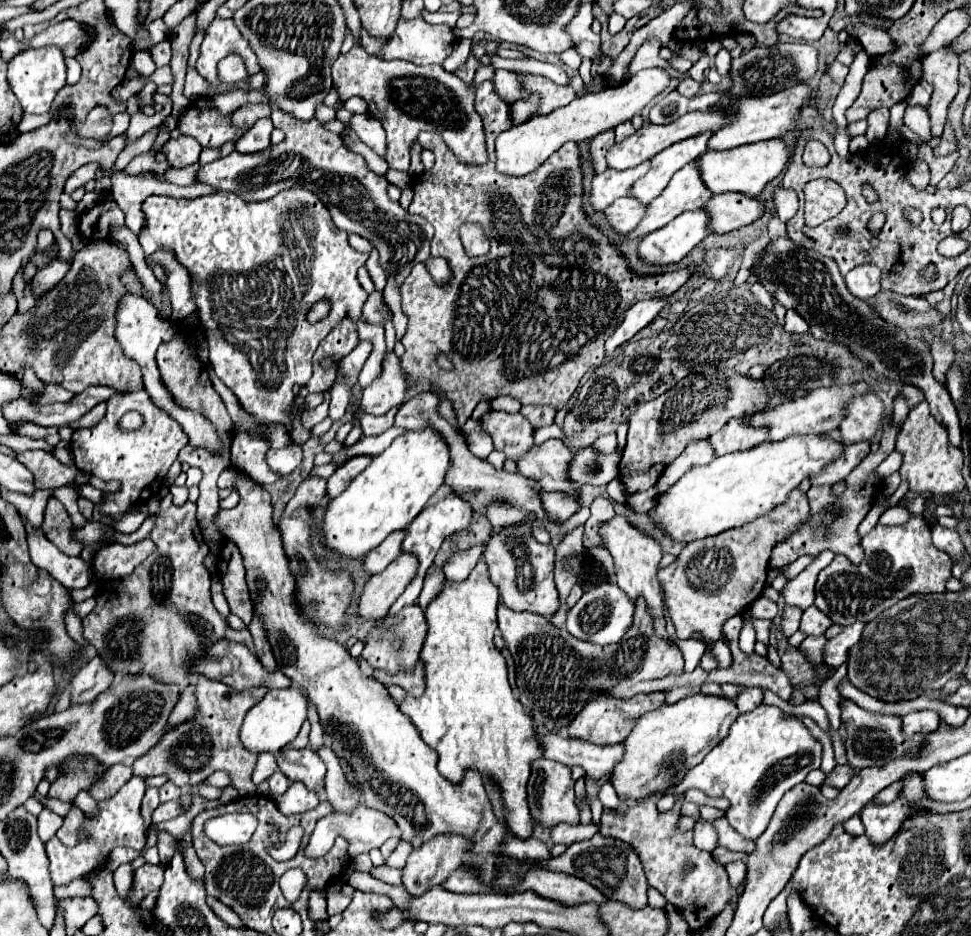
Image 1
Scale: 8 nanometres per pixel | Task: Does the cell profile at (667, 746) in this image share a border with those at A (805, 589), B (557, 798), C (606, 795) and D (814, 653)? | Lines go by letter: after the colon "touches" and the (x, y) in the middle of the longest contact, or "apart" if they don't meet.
A: apart
B: apart
C: touches (616, 791)
D: apart

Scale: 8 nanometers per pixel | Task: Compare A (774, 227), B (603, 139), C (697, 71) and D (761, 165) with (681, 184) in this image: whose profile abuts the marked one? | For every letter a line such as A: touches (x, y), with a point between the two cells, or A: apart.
A: apart
B: apart
C: apart
D: touches (703, 179)

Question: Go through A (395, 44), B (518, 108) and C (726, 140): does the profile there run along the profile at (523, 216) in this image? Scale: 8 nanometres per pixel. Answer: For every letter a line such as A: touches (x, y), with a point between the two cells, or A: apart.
A: apart
B: touches (511, 114)
C: apart

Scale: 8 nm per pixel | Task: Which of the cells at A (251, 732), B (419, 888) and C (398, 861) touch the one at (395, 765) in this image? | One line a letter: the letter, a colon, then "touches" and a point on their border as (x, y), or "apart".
A: touches (303, 689)
B: touches (451, 833)
C: touches (408, 841)

